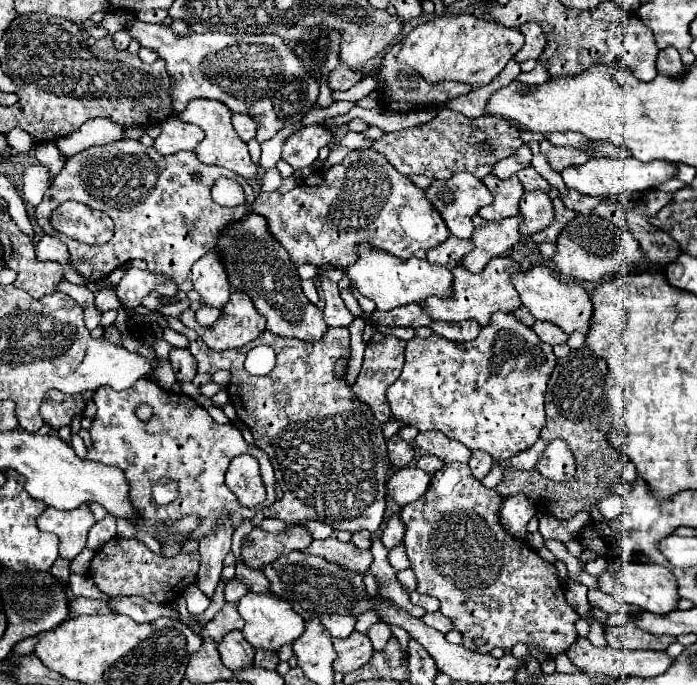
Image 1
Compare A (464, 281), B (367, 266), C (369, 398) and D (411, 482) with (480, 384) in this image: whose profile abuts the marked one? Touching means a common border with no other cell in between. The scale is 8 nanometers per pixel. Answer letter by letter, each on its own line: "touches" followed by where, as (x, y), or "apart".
A: touches (496, 312)
B: apart
C: touches (395, 380)
D: apart

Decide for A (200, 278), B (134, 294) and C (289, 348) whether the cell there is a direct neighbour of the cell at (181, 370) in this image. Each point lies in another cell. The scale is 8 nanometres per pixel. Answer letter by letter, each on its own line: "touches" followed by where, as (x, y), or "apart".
A: apart
B: apart
C: touches (194, 358)

